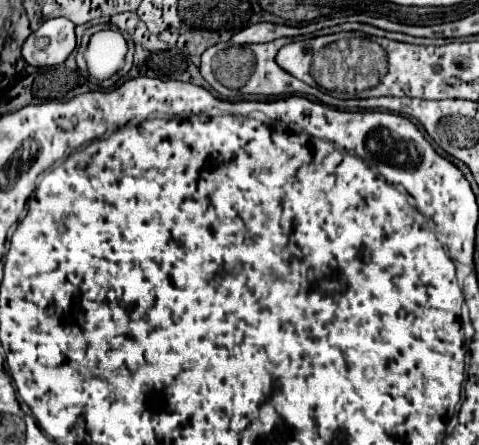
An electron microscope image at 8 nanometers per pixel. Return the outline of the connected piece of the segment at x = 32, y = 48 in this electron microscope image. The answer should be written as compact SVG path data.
M51 18L41 24L23 44L27 64L45 68L65 62L75 48L75 24L67 18Z

